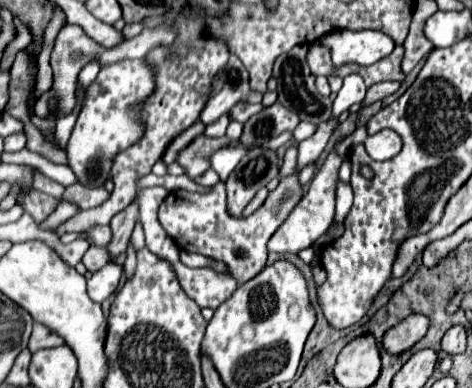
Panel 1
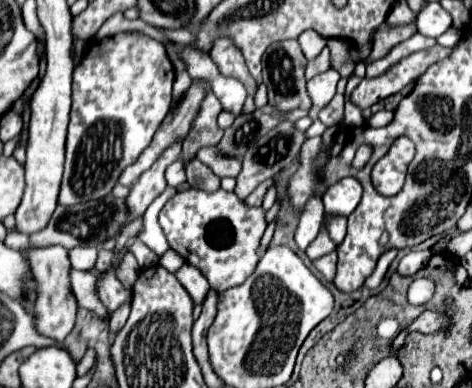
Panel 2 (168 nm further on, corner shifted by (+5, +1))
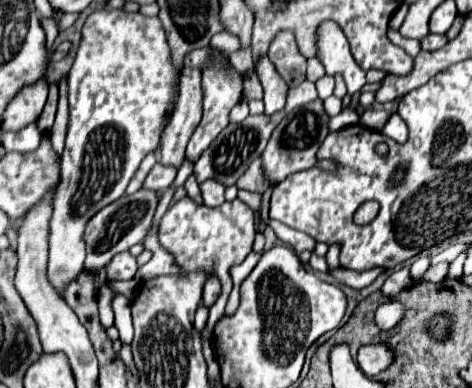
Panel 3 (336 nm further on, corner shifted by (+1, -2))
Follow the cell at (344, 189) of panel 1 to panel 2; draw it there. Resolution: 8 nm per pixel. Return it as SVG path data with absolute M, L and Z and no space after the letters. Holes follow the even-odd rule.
M324 214L324 230L332 238L334 244L340 244L346 236L346 216L340 214Z

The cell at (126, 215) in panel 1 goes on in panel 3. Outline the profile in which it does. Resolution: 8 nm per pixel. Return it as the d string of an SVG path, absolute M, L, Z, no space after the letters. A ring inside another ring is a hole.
M186 67L180 81L178 103L160 143L160 161L174 167L182 165L186 143L202 119L202 71Z

